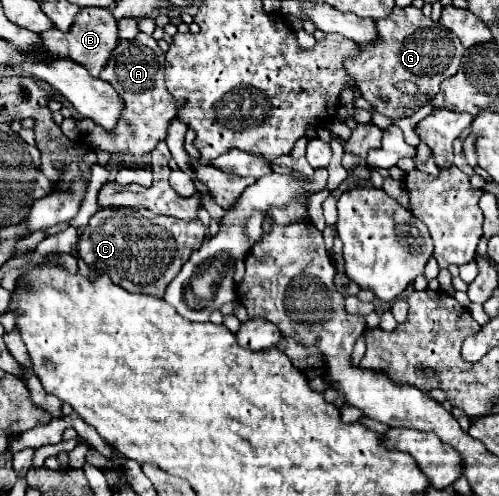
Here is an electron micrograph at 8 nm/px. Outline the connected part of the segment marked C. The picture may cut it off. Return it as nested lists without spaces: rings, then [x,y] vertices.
[[[103,208],[97,210],[81,232],[77,252],[93,272],[107,272],[111,280],[125,290],[163,298],[165,288],[181,266],[201,248],[203,236],[205,228],[199,220],[185,222],[169,216],[155,216],[149,210]]]

